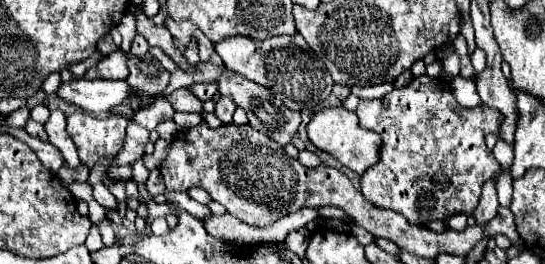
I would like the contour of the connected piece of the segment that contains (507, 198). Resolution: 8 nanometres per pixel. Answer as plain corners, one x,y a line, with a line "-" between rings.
509,172
507,174
503,174
501,178
499,178
499,182
497,182
497,194
499,194
499,204
501,206
509,206
511,204
511,192
513,192
513,188
511,188
511,184
513,184
513,180
509,178

